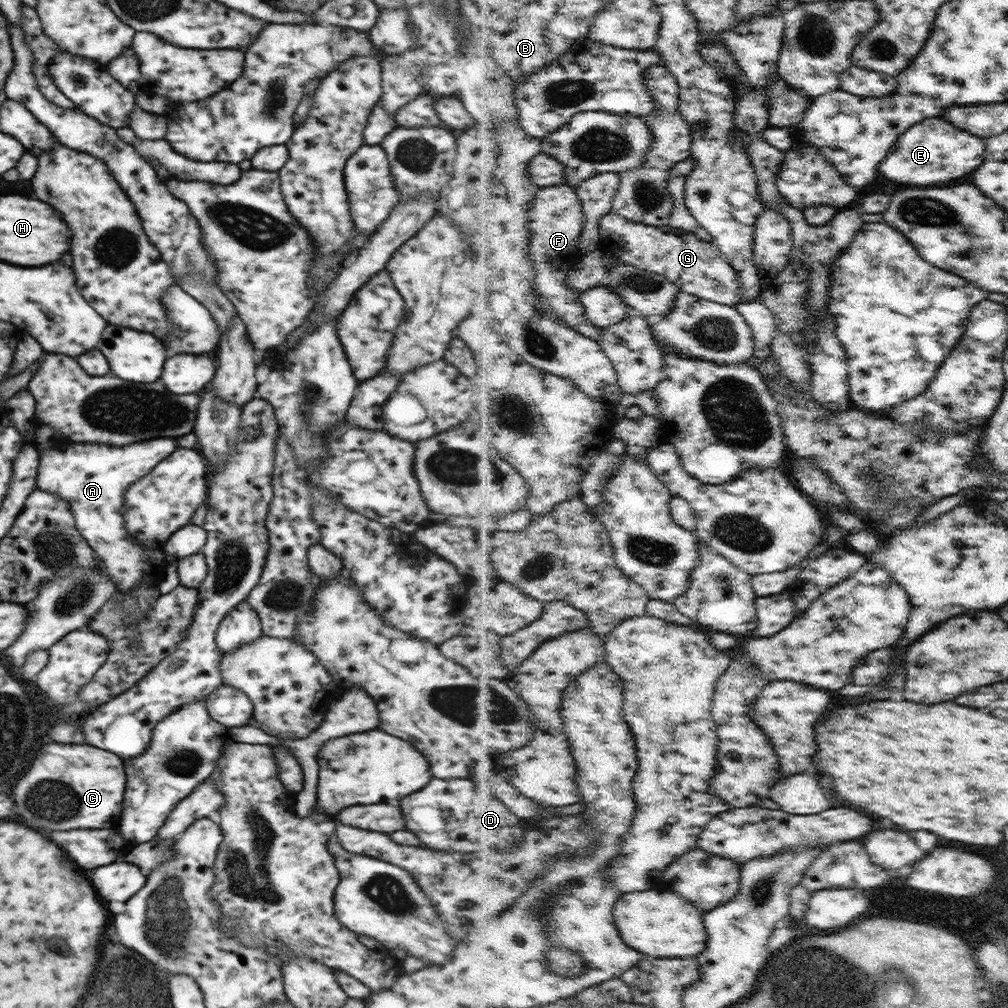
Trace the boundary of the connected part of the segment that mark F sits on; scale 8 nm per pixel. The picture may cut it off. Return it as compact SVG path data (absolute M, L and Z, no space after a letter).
M569 183L541 187L529 215L529 229L532 231L532 258L536 265L535 291L542 297L546 309L550 309L588 338L601 342L606 328L600 328L589 321L582 301L582 292L574 290L567 281L570 272L578 268L585 257L580 249L580 239L584 234L587 214L578 189Z

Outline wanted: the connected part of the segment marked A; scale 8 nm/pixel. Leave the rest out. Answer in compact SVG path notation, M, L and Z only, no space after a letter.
M155 438L126 446L114 446L107 444L94 443L72 443L63 448L54 447L53 449L39 450L39 465L35 484L36 490L56 494L66 500L70 511L74 515L75 525L78 532L88 541L93 548L96 558L102 564L109 577L116 583L118 592L127 593L133 589L140 581L142 576L153 571L156 566L152 560L146 556L145 546L142 546L126 530L124 517L122 516L124 507L124 493L126 489L148 474L161 460L169 457L177 449L175 438Z

